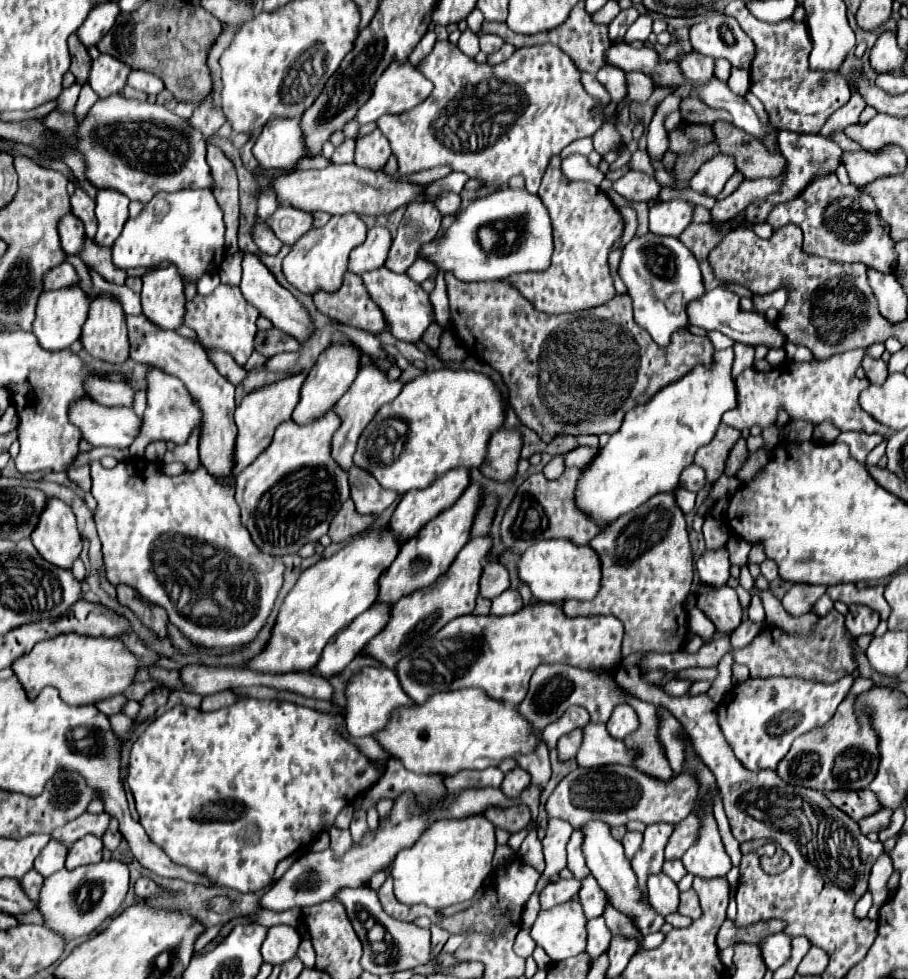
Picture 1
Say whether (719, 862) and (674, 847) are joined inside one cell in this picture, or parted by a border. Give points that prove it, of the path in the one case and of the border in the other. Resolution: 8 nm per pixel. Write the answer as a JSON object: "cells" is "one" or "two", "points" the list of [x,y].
{"cells":"two","points":[[681,860],[681,857],[683,857],[683,855],[698,841],[698,830],[700,830],[702,823],[701,818],[697,814],[694,814]]}

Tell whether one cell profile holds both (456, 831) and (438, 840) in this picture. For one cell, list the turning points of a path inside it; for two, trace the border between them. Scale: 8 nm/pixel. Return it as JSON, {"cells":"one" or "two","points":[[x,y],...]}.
{"cells":"one","points":[[447,837]]}

